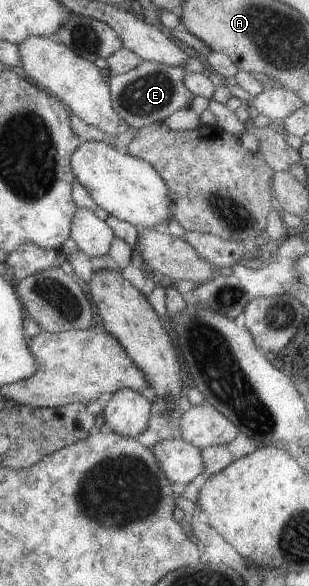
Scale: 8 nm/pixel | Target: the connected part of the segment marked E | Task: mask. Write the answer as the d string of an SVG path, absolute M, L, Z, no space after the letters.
M142 60L123 74L107 74L107 86L111 95L112 109L123 125L137 130L154 122L162 122L177 109L190 107L193 95L183 86L185 70L160 62Z

